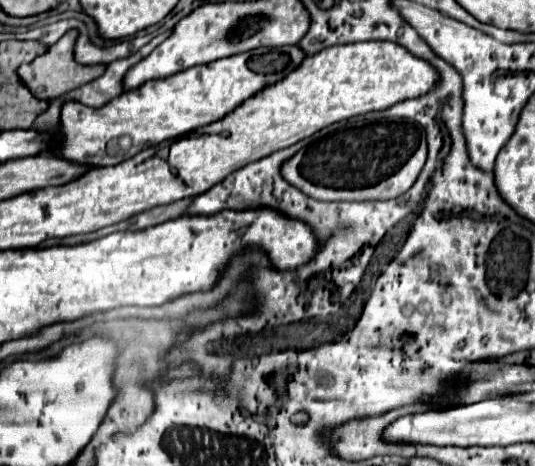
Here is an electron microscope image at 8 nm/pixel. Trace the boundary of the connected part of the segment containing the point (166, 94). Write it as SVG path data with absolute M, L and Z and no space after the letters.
M298 45L254 49L236 57L180 71L168 79L144 83L140 89L122 93L116 101L112 101L112 105L104 105L104 109L88 109L78 101L66 101L62 105L60 133L64 133L64 141L68 141L68 145L64 145L64 149L56 155L94 167L118 165L144 149L220 121L246 99L298 69L306 57L308 55Z

